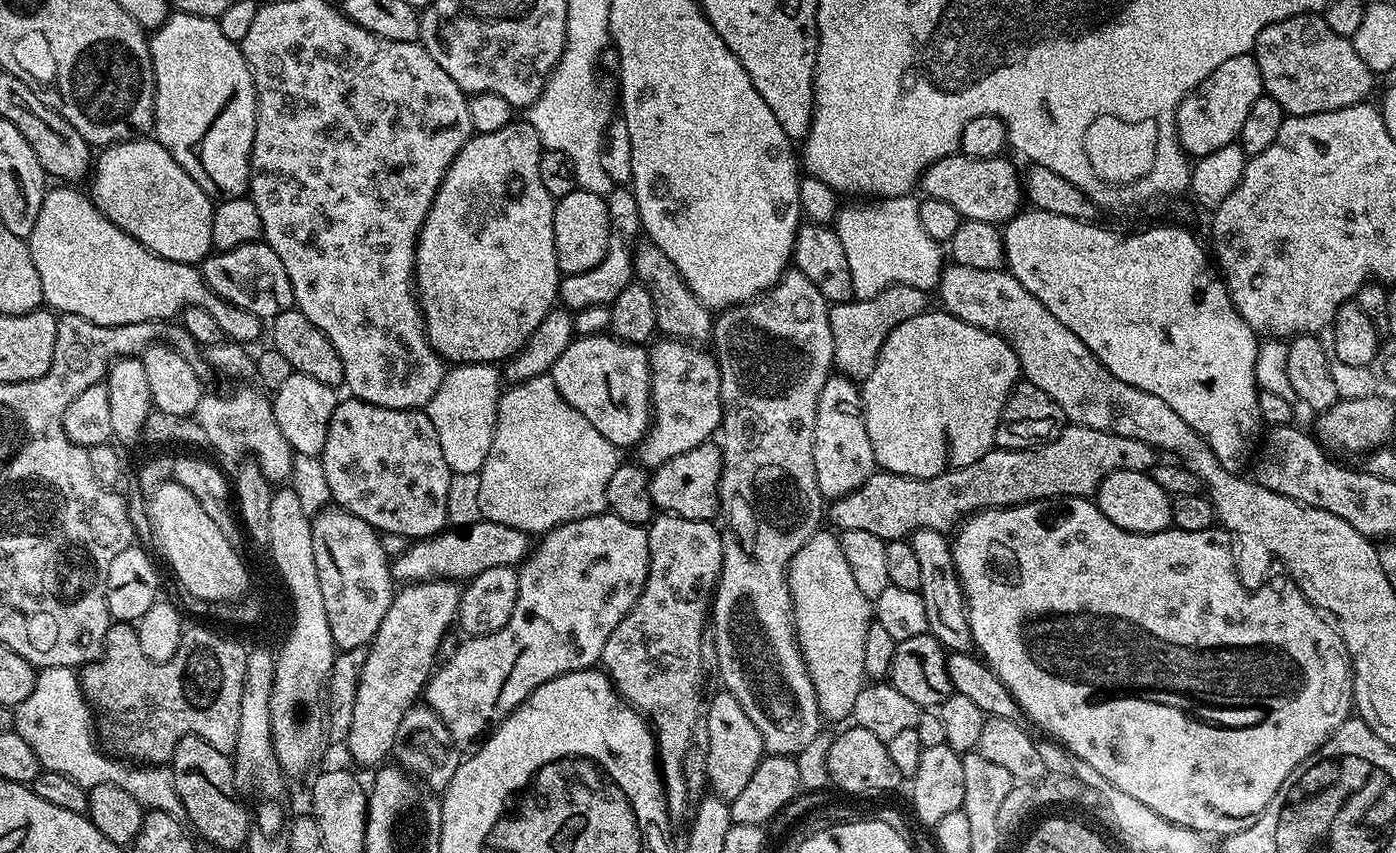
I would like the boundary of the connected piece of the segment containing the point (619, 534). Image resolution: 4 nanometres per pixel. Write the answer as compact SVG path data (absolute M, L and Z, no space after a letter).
M601 514L584 517L581 520L566 521L565 524L560 524L543 533L538 541L540 541L540 545L537 548L535 545L529 551L527 560L519 565L518 602L514 602L514 614L510 614L510 622L506 626L502 626L502 630L489 636L474 636L465 639L463 641L465 644L457 643L452 649L451 656L443 661L444 665L441 663L428 677L428 683L422 693L428 707L440 715L442 722L450 730L450 738L461 750L475 749L491 733L493 728L497 728L535 688L542 686L547 680L553 680L555 676L561 676L567 672L577 672L583 668L593 667L599 661L610 634L618 626L618 622L622 622L622 618L634 606L634 602L638 602L638 598L646 586L648 567L650 566L650 542L648 541L647 527L622 522L622 518L611 514Z

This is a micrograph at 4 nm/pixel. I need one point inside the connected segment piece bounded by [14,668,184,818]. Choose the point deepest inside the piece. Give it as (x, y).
(58, 723)

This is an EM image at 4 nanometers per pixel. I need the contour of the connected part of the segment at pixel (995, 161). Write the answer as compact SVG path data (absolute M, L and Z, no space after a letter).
M953 154L931 164L920 177L919 187L924 188L924 196L950 202L950 206L954 206L963 219L1003 226L1016 217L1026 200L1021 173L1016 173L1015 166L1004 159L1003 155L970 158Z

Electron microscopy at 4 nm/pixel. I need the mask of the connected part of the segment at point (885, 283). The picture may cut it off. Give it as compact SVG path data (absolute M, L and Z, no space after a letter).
M915 195L889 196L876 198L872 204L852 204L849 208L841 207L834 217L834 227L838 234L838 242L842 242L842 250L846 250L846 262L850 262L850 278L854 282L853 297L857 300L874 298L882 290L892 284L905 284L931 293L939 285L940 276L946 267L945 249L930 234L926 234L922 222L918 219L920 200Z

